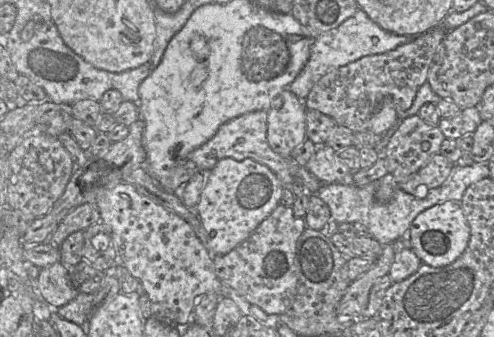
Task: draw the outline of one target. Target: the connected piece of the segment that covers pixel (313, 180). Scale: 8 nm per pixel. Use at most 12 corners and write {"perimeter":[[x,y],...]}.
{"perimeter":[[267,111],[225,122],[187,159],[210,171],[220,159],[253,159],[283,186],[300,180],[309,194],[323,184],[267,141]]}

